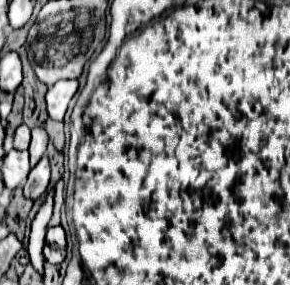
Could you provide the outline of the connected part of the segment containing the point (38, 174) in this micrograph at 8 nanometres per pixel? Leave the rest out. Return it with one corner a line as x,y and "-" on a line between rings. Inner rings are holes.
47,155
31,169
27,183
23,187
23,195
31,201
37,201
39,197
43,197
49,189
49,181
51,181
51,167
49,167
49,159

